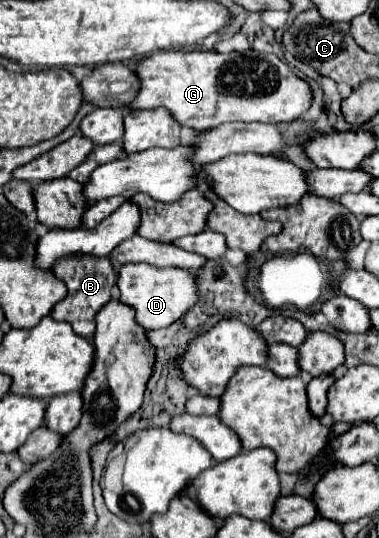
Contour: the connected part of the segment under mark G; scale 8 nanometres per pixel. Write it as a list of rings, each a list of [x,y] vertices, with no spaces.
[[[161,50],[161,52],[155,52],[151,56],[145,56],[137,62],[135,66],[135,74],[141,82],[141,88],[135,96],[135,100],[127,106],[129,110],[145,110],[145,108],[155,108],[155,106],[163,106],[171,112],[171,116],[181,124],[181,126],[189,126],[197,132],[201,130],[207,130],[207,128],[213,128],[213,126],[219,126],[223,122],[291,122],[295,118],[299,118],[311,104],[311,88],[307,86],[307,82],[299,80],[285,62],[281,62],[275,54],[265,54],[265,52],[255,52],[255,50],[249,50],[245,54],[241,52],[229,52],[229,54],[217,54],[217,52],[203,52],[203,50],[191,50],[191,52],[183,52],[183,50]]]

